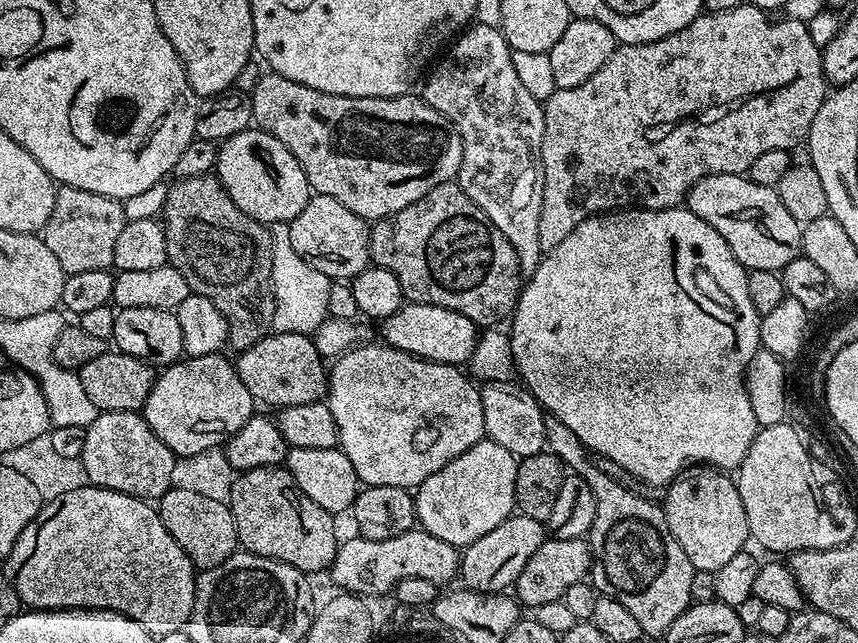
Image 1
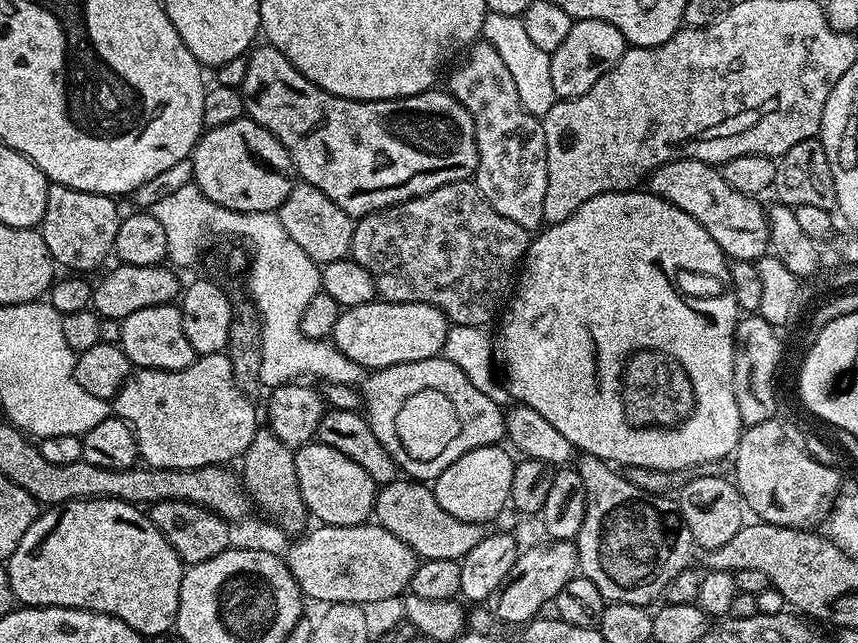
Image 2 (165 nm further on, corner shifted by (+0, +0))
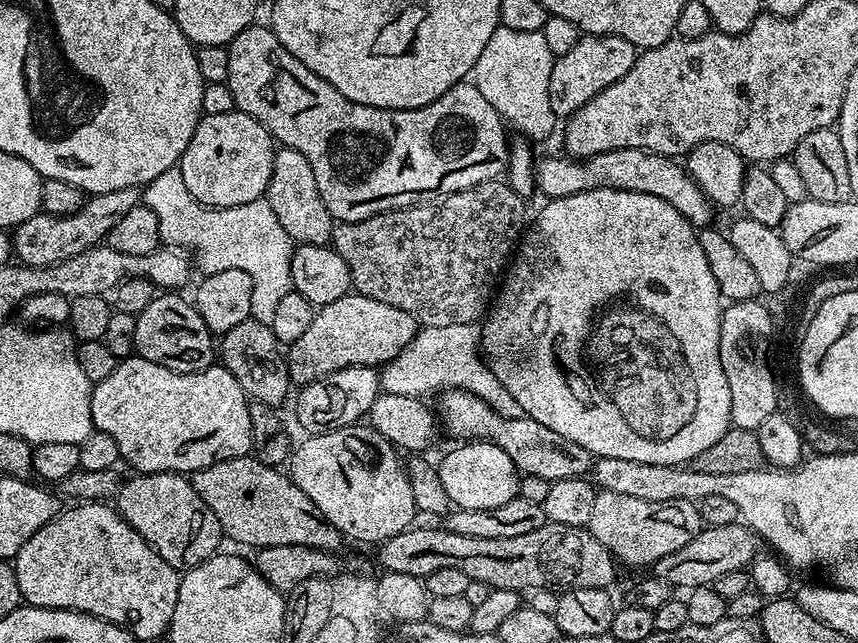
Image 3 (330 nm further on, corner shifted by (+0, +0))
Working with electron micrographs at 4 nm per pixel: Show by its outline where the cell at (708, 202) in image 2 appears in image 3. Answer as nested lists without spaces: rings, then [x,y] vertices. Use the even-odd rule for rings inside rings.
[[[619,148],[606,150],[587,158],[573,158],[567,154],[548,156],[536,165],[536,192],[548,200],[589,192],[595,188],[613,188],[638,194],[654,194],[662,202],[670,202],[678,214],[682,214],[694,226],[704,226],[714,213],[713,205],[704,192],[689,176],[685,165],[659,152],[647,152],[644,148]]]

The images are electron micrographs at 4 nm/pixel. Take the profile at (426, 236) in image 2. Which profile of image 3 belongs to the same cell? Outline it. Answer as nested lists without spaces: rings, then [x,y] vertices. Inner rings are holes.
[[[503,179],[487,180],[470,190],[462,190],[449,196],[441,196],[431,202],[412,204],[409,208],[395,208],[389,212],[374,214],[370,218],[362,218],[358,222],[337,223],[332,229],[330,244],[331,247],[336,249],[338,254],[342,254],[342,259],[346,261],[346,266],[350,266],[352,286],[359,295],[366,298],[374,298],[378,302],[386,302],[386,306],[398,306],[398,310],[406,310],[406,314],[413,316],[417,325],[426,328],[474,324],[489,311],[490,301],[494,296],[494,289],[497,287],[498,281],[501,279],[502,273],[505,271],[506,265],[509,263],[510,257],[521,239],[522,233],[525,231],[524,204],[526,204],[525,197],[518,195]]]

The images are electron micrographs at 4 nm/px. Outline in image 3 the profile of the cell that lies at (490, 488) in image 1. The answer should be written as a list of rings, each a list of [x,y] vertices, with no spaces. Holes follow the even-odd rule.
[[[475,439],[460,442],[438,460],[442,487],[446,489],[449,501],[457,509],[494,510],[494,506],[506,506],[520,490],[522,473],[510,462],[510,454],[502,446],[494,446],[488,440]]]

